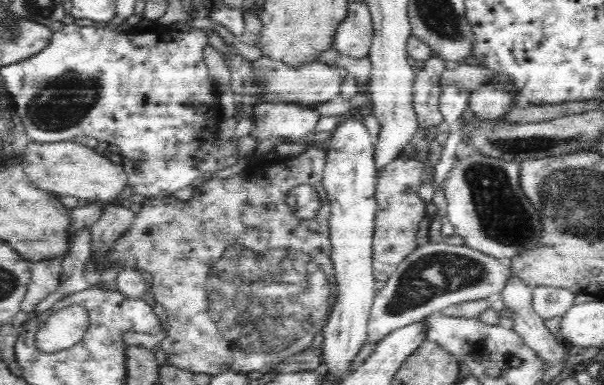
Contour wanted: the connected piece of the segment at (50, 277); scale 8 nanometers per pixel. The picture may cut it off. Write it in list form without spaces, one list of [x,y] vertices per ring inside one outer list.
[[[64,256],[46,258],[40,261],[29,260],[31,280],[20,309],[26,313],[34,310],[36,305],[48,295],[58,291],[62,283],[62,261]]]

